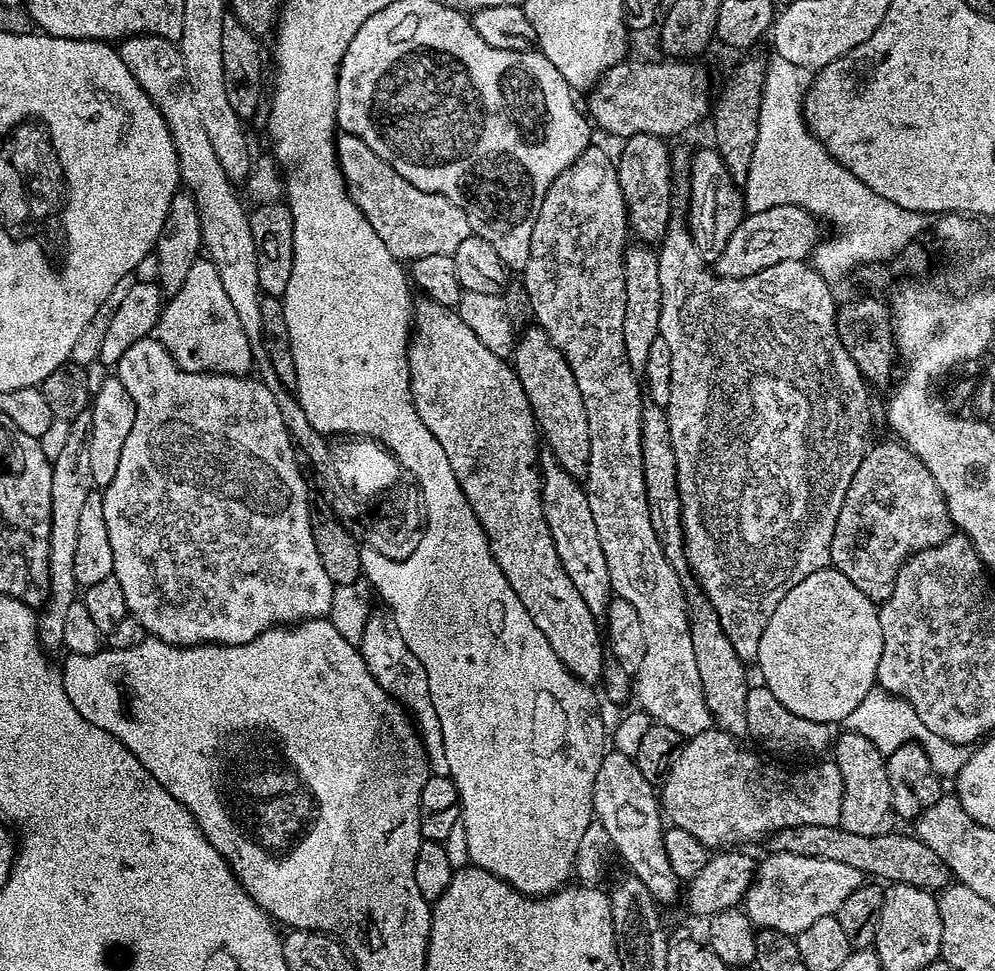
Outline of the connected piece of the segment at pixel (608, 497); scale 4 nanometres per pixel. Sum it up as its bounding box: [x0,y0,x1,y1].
[522,146,713,738]

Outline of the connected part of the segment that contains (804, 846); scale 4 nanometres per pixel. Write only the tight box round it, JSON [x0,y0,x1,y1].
[768,825,952,892]

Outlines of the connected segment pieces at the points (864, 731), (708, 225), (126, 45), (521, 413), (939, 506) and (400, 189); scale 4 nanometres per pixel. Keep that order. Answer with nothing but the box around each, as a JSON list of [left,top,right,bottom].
[[842,686,970,778],[686,146,746,262],[118,36,330,464],[408,298,606,686],[830,438,954,602],[336,134,473,262]]

